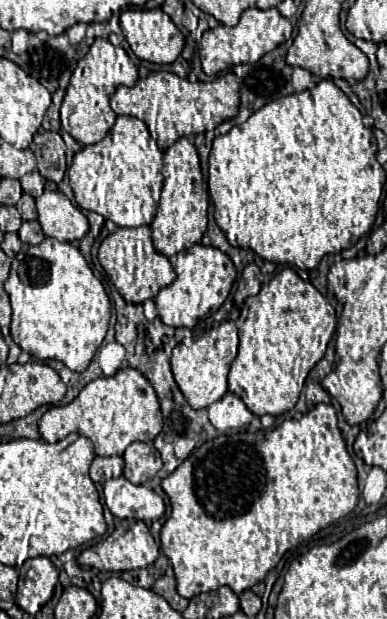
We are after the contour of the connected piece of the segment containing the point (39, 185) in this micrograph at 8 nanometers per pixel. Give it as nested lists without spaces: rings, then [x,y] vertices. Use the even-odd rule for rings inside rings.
[[[38,170],[22,176],[20,182],[22,182],[22,190],[34,198],[38,198],[44,192],[44,178],[38,174]]]

